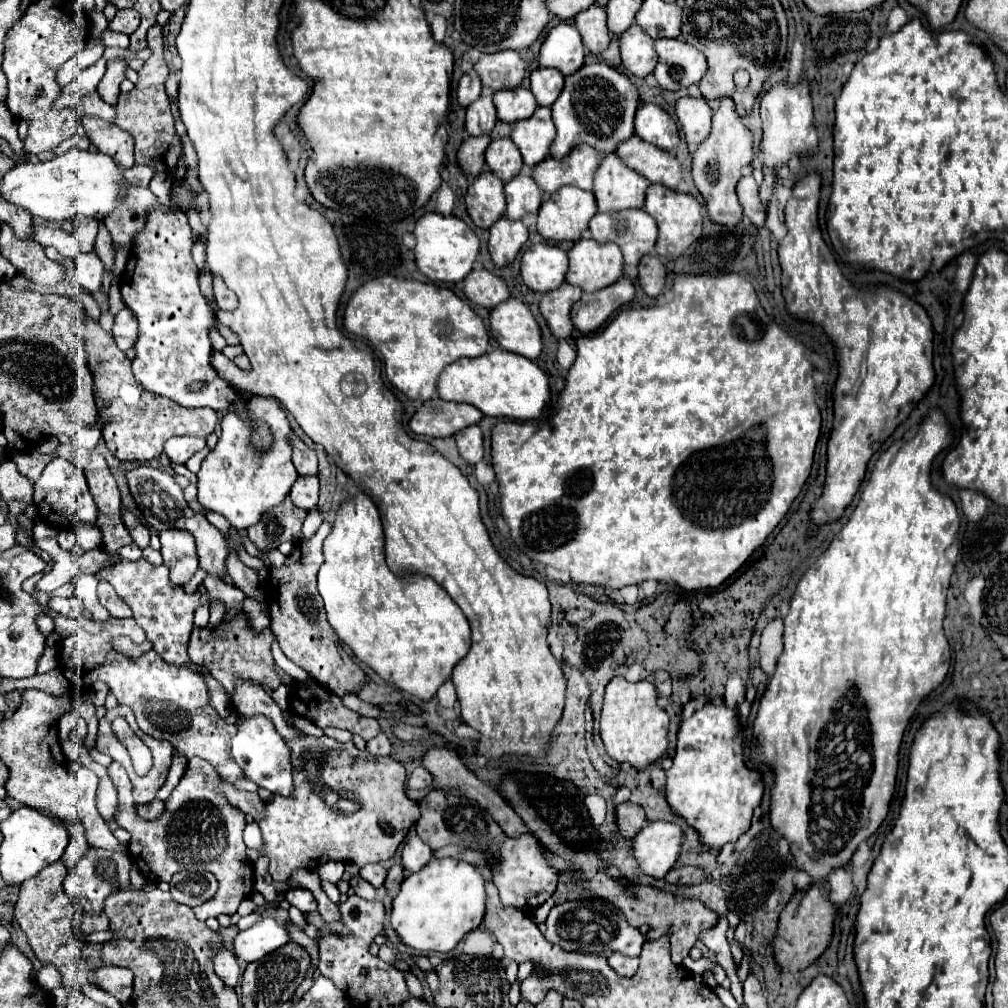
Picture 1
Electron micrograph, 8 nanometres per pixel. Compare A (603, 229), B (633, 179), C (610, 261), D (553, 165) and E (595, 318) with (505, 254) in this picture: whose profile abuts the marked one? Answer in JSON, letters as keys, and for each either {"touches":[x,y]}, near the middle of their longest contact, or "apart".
{"A":"apart","B":"apart","C":"apart","D":"apart","E":"apart"}

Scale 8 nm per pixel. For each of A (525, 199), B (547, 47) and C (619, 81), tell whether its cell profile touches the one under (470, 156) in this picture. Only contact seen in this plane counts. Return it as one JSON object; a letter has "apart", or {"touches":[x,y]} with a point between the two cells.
{"A":"apart","B":"apart","C":"apart"}

